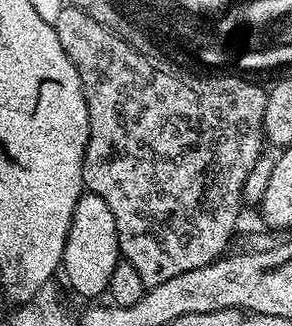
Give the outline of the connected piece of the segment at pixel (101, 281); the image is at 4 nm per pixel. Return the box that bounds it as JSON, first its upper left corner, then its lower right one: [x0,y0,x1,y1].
[61,193,120,301]

